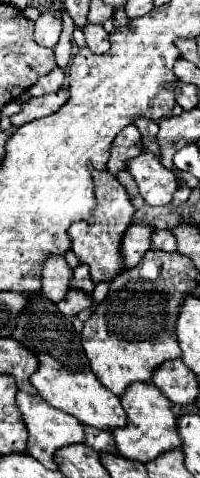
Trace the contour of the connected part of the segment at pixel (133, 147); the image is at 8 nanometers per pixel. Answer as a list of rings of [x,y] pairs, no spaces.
[[[126,126],[120,130],[120,134],[114,138],[112,148],[110,148],[110,160],[108,160],[108,172],[116,174],[126,168],[126,162],[142,152],[142,136],[138,128]]]

